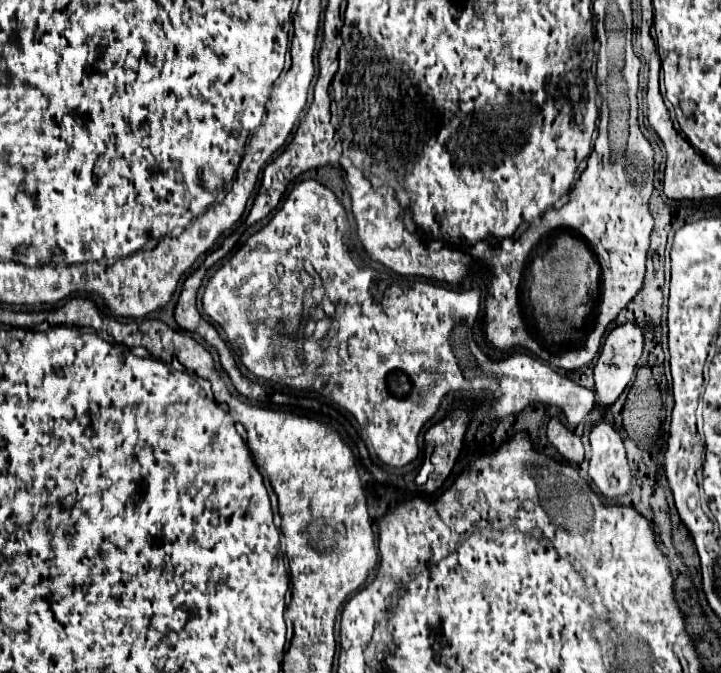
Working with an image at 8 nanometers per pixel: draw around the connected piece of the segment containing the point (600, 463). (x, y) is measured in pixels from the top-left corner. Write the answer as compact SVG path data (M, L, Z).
M599 422L589 434L591 458L589 476L605 498L619 498L629 492L631 470L625 456L625 446L617 430L609 422Z

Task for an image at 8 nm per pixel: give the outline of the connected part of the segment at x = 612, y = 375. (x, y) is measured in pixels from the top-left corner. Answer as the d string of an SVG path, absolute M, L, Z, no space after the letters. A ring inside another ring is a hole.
M623 324L609 332L605 344L601 348L599 360L595 364L595 396L597 406L611 406L625 386L633 380L637 364L643 356L643 330L637 324Z

